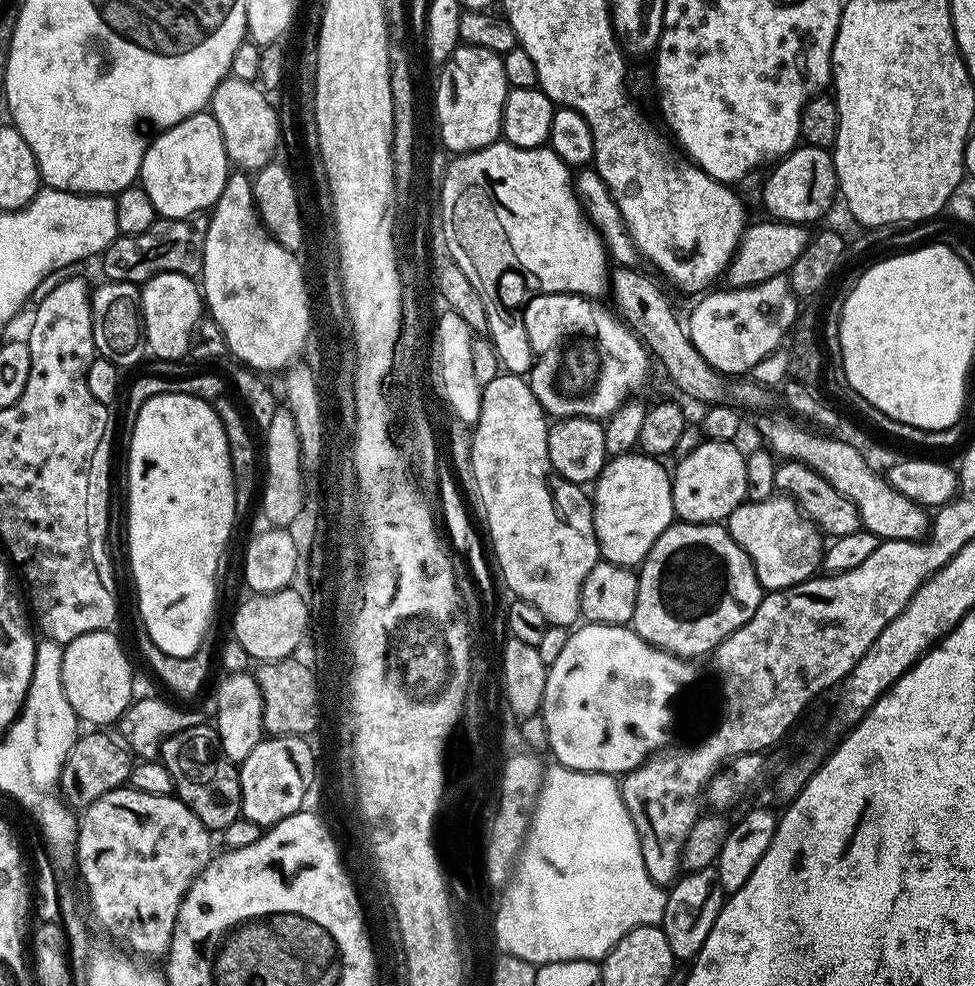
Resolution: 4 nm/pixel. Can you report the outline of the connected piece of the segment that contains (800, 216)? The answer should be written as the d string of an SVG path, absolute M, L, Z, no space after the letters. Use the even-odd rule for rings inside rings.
M797 146L775 165L776 168L768 176L764 184L764 208L769 217L789 224L811 225L811 220L820 220L828 212L832 199L837 199L836 167L832 161L832 153L827 148L810 148Z

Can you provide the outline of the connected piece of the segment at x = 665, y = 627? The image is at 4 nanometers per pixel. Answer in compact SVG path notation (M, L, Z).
M673 522L654 542L650 554L639 565L638 602L634 606L631 629L647 644L671 652L673 656L693 658L707 657L734 630L746 626L754 618L765 589L760 587L754 566L742 546L734 542L723 523L689 524Z

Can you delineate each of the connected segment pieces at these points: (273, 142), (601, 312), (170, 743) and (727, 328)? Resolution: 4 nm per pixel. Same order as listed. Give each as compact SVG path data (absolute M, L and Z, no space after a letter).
M229 75L216 87L210 101L212 117L218 122L218 130L222 130L229 165L245 174L255 174L273 163L275 156L272 155L280 144L280 120L276 117L276 108L263 94L253 81Z
M548 292L531 298L533 300L524 308L522 321L534 357L530 383L534 396L549 417L565 420L588 416L603 421L626 400L637 395L636 391L648 380L650 353L611 307L603 308L599 299L577 296L574 292Z
M211 723L175 732L167 741L166 752L169 752L166 763L172 775L175 795L183 804L190 806L194 814L198 814L209 830L216 834L223 833L230 822L241 819L240 769L221 752L215 727Z
M784 274L749 288L716 291L701 295L688 320L686 316L688 340L714 370L723 372L725 376L740 378L751 373L752 368L762 362L762 358L785 343L796 322L798 297Z

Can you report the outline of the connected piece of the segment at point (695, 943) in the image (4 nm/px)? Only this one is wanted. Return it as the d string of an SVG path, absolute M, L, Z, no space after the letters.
M715 867L683 875L673 883L667 893L666 910L663 911L663 922L660 927L670 943L673 957L688 962L695 959L700 952L703 942L717 920L726 894Z

